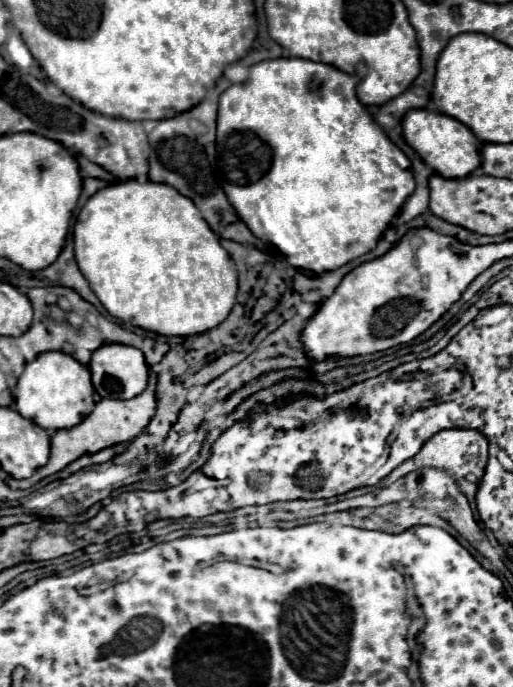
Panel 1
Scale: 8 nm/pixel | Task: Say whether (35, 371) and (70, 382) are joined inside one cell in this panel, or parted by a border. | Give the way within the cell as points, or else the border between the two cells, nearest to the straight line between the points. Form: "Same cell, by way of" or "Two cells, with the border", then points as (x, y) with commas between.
Same cell, by way of (55, 377)

